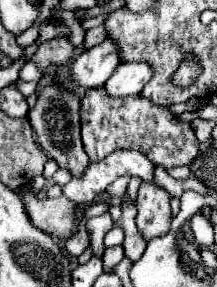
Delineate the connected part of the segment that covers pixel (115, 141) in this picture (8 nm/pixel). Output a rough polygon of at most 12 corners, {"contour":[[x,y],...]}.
{"contour":[[141,96],[81,100],[91,162],[135,148],[167,170],[191,164],[189,124]]}

